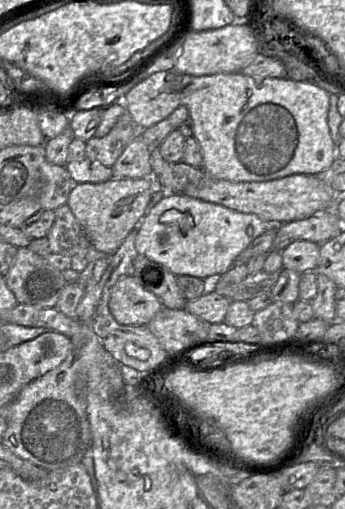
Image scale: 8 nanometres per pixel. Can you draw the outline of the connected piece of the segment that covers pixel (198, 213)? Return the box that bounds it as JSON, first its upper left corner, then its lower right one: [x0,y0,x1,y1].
[135,193,269,281]

